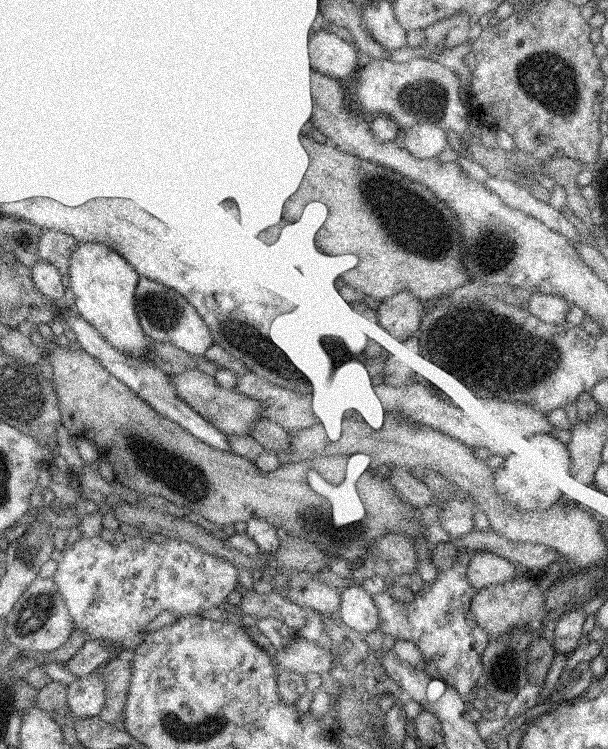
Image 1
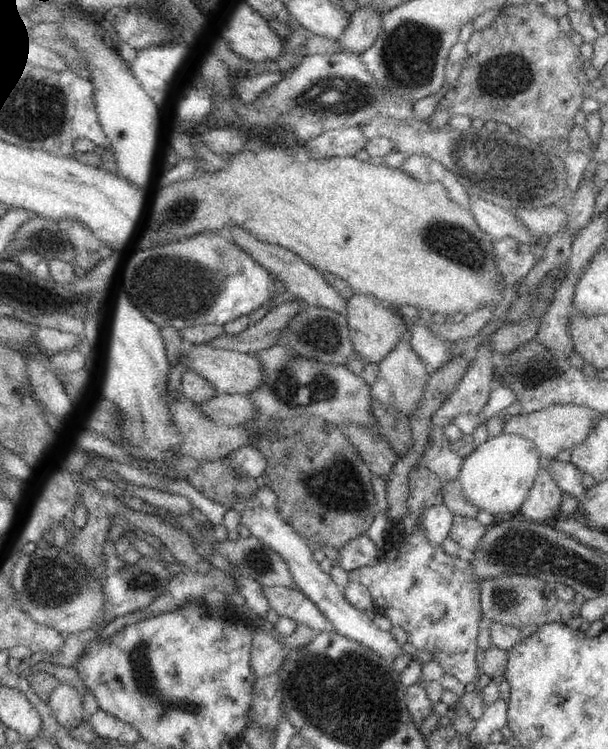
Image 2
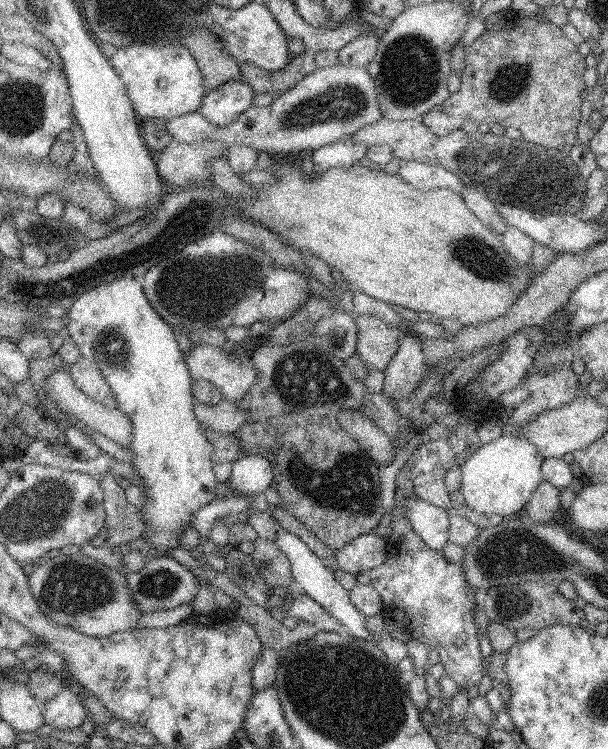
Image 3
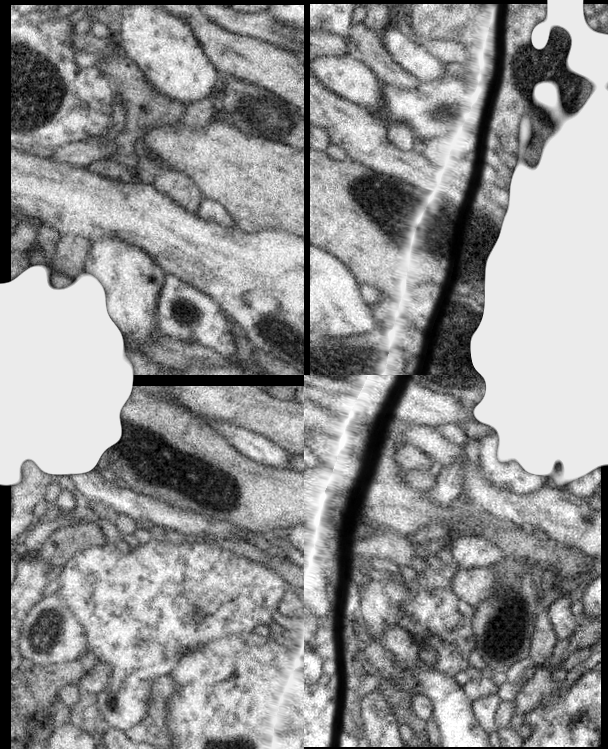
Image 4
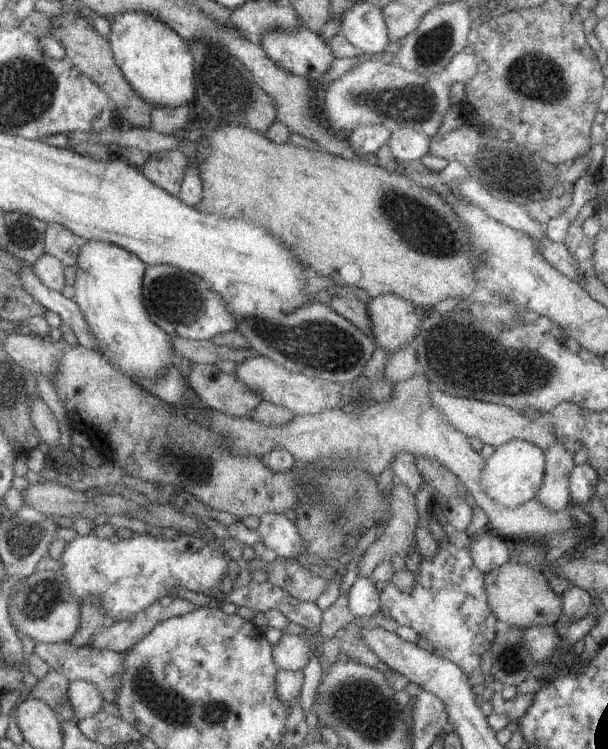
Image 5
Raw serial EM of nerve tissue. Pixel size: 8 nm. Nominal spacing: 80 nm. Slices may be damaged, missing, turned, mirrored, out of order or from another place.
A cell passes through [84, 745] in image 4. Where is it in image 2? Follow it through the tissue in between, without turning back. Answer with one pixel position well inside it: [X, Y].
[11, 708]

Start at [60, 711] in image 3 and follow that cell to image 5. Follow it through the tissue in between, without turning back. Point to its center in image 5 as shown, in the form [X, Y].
[85, 701]

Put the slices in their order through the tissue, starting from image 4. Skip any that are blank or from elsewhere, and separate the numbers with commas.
4, 1, 5, 2, 3

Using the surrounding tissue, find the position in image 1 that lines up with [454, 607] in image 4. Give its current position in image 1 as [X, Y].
[466, 633]

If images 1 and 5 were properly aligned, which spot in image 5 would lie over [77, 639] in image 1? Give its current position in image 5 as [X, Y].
[80, 632]

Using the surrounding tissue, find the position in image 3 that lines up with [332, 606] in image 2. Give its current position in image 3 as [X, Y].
[338, 609]

